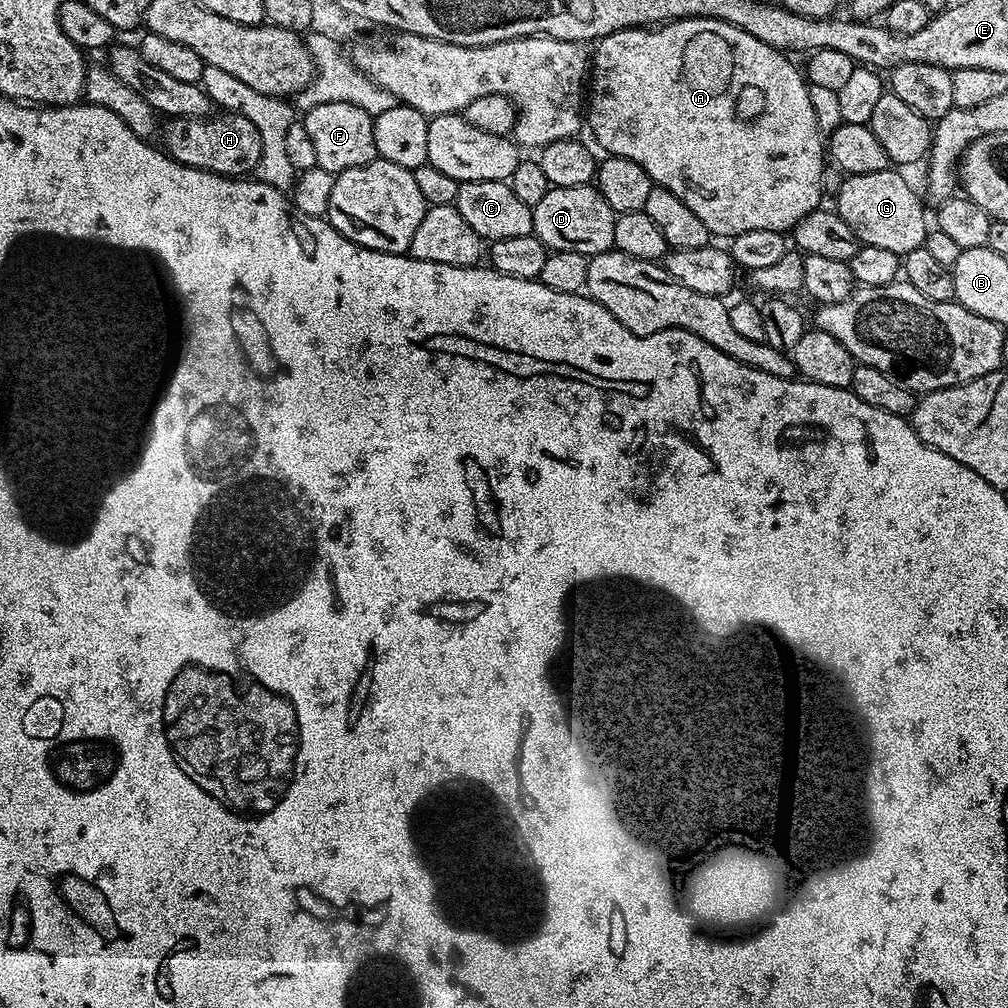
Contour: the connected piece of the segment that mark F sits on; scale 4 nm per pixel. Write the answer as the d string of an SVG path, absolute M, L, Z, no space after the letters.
M326 102L303 113L302 123L318 157L316 167L332 173L345 172L354 166L366 166L377 159L374 146L374 118L362 110L362 106L350 106L350 102Z

